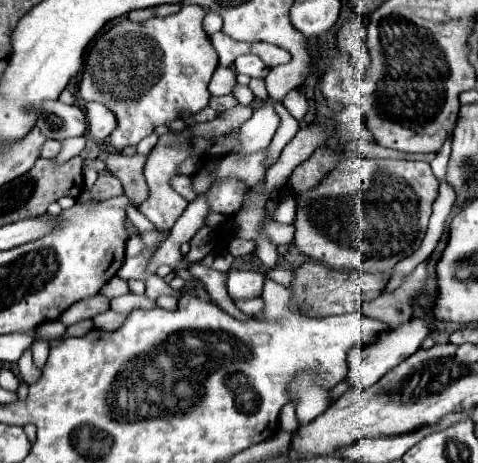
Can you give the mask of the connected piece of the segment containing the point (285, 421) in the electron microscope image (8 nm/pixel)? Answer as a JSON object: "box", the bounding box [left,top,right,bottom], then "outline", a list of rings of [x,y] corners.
{"box":[279,403,298,432],"outline":[[[287,403],[282,407],[279,415],[279,423],[283,431],[294,432],[297,430],[298,420],[293,404]]]}

